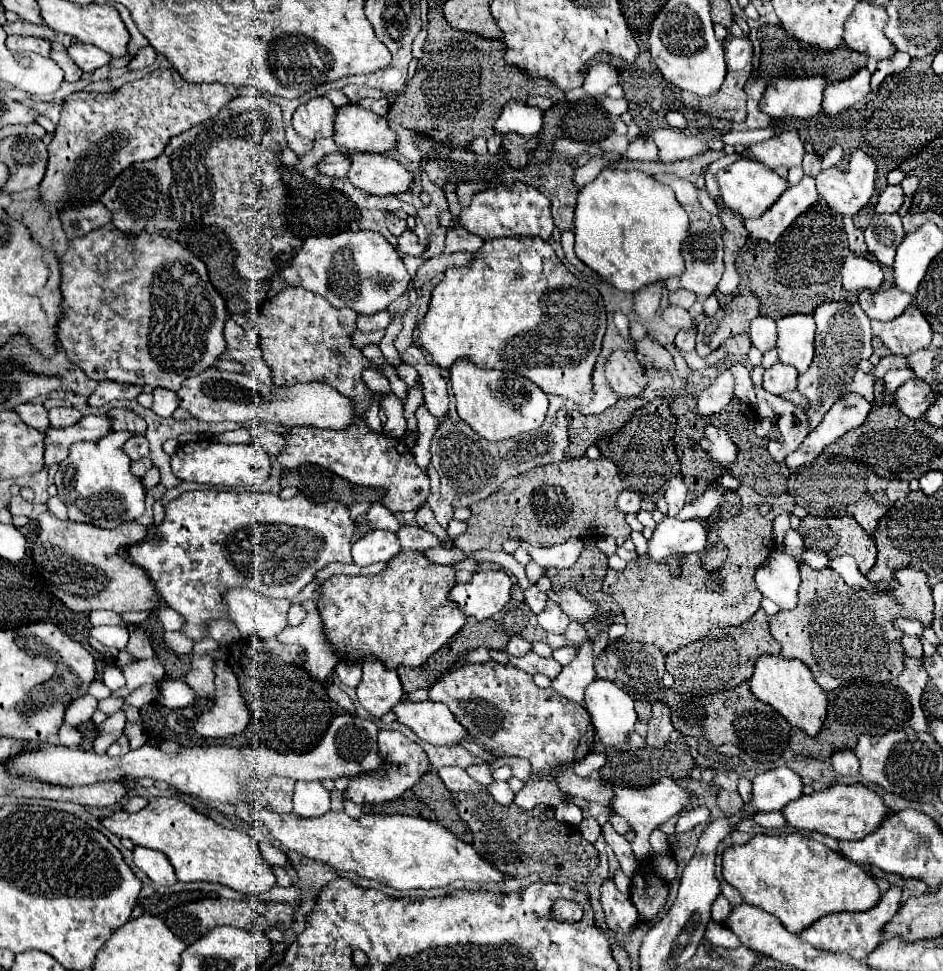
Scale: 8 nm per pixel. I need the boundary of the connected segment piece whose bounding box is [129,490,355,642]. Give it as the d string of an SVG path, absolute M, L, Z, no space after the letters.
M197 490L197 492L185 492L185 494L181 494L179 498L175 498L175 500L171 500L167 506L165 506L165 520L157 526L157 536L155 538L149 538L149 540L143 540L143 542L139 542L139 544L135 544L133 548L129 548L129 554L131 554L131 558L133 558L133 562L137 564L137 566L141 566L147 574L149 574L149 578L151 578L151 582L153 582L153 586L155 586L155 590L157 590L157 594L161 596L161 600L165 602L165 604L169 604L169 608L173 608L177 614L181 614L183 616L183 620L185 620L185 624L183 624L183 628L181 628L181 632L189 638L189 640L193 640L193 642L199 642L199 640L203 640L203 638L207 638L209 634L207 634L207 624L209 622L213 622L213 620L227 620L229 622L229 614L225 614L225 606L221 606L221 594L225 594L225 590L229 588L229 586L245 586L245 588L249 588L249 590L257 590L259 594L265 594L267 598L295 598L307 584L311 584L313 580L315 580L315 574L319 572L319 570L323 570L327 564L331 564L331 562L351 562L351 538L353 538L353 520L351 520L351 514L349 514L349 508L345 506L345 504L341 504L341 502L335 502L335 500L331 500L331 502L321 502L321 504L313 504L313 502L309 502L303 494L297 494L295 498L291 498L291 500L283 500L279 494L265 494L265 492L223 492L223 490Z

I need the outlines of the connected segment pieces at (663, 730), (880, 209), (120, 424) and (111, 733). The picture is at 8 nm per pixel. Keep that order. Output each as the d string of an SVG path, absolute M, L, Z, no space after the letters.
M655 702L653 704L653 714L649 720L649 730L647 730L647 738L645 744L647 746L667 746L671 742L671 734L675 732L675 728L671 726L671 718L669 718L669 706L663 702Z
M887 186L881 194L879 194L879 200L877 200L877 206L875 206L875 212L877 214L893 214L901 208L903 204L903 190L901 186Z
M111 410L107 414L111 420L113 420L113 430L129 430L129 432L135 432L135 434L143 434L147 424L141 416L137 416L133 410Z
M121 708L99 726L99 738L93 744L95 754L105 754L105 750L111 746L111 742L115 742L121 736L125 721L125 712Z

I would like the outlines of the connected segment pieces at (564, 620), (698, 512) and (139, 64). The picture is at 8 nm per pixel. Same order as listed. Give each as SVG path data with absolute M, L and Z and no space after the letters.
M547 600L545 610L537 618L539 618L539 626L551 634L563 634L569 624L567 614L553 600Z
M707 488L703 496L699 496L697 500L691 500L675 518L677 520L689 520L695 516L707 518L719 506L723 506L723 488Z
M145 46L141 50L137 50L137 54L129 60L127 68L129 70L143 70L147 66L151 66L155 62L155 50L151 46Z

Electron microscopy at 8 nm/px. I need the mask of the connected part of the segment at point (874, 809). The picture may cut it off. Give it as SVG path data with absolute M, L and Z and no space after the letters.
M835 784L827 790L813 792L811 796L803 794L801 798L789 802L789 806L781 810L781 814L787 820L787 824L791 824L797 830L817 830L835 840L861 840L883 822L883 818L887 816L887 808L883 800L863 784Z

